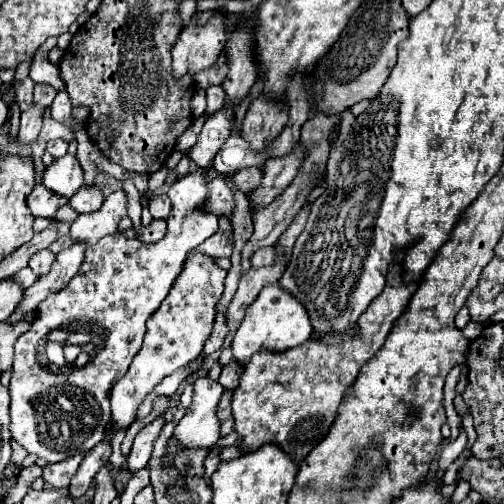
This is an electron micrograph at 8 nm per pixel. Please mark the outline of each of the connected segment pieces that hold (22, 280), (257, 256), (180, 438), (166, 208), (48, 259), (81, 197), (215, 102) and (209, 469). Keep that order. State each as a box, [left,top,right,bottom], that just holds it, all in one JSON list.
[[12,268,38,288],[252,246,274,268],[172,376,224,448],[148,194,172,220],[30,250,56,276],[70,186,102,214],[202,86,224,120],[204,448,218,486]]

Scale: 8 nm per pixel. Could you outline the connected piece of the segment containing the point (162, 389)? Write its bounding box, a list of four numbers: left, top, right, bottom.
[154,368,192,396]

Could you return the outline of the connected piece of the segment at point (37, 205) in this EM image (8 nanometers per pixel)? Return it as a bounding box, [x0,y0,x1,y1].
[26,184,68,218]

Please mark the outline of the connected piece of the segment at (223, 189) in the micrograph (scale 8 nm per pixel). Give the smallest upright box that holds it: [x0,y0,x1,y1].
[204,178,236,218]

